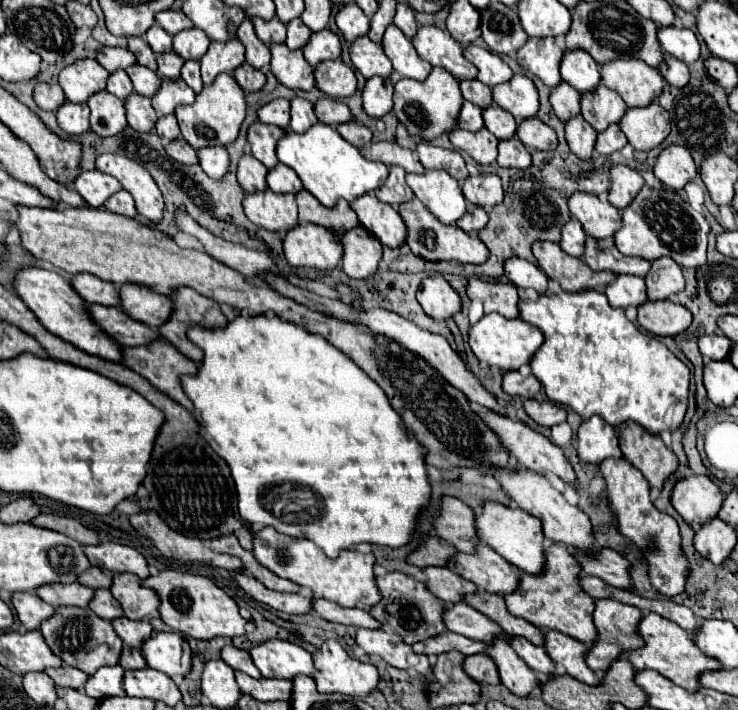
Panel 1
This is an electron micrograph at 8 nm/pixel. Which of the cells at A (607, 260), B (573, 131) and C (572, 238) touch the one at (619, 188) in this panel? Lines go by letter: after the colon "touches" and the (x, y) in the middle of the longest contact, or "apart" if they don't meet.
A: apart
B: apart
C: apart

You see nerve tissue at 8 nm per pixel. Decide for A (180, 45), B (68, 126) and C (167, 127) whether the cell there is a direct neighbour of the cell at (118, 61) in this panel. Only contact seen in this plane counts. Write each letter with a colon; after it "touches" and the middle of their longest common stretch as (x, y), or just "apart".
A: apart
B: apart
C: apart

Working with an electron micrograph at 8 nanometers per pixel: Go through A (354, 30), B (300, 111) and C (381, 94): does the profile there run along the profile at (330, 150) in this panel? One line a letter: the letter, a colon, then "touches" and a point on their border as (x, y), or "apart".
A: apart
B: touches (302, 133)
C: apart

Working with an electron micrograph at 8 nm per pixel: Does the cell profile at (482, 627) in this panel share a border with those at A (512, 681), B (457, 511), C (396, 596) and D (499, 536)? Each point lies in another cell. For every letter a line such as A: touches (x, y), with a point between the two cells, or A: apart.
A: touches (493, 638)
B: apart
C: touches (441, 618)
D: apart

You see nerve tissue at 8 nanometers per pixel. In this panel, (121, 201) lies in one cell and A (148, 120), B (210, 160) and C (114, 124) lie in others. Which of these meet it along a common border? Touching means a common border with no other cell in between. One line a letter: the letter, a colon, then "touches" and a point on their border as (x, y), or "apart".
A: apart
B: apart
C: apart

